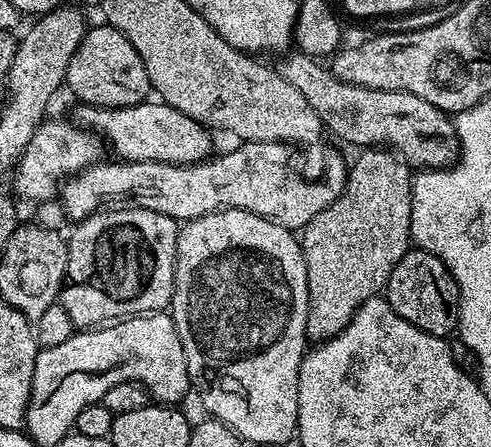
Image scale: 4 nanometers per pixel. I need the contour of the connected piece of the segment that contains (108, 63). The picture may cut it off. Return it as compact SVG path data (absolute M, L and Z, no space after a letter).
M100 24L86 29L85 39L79 44L71 64L67 68L67 90L77 97L78 103L86 106L106 106L111 108L127 108L150 97L151 87L147 68L143 68L143 60L139 60L139 52L131 48L131 40L123 36L115 27Z

